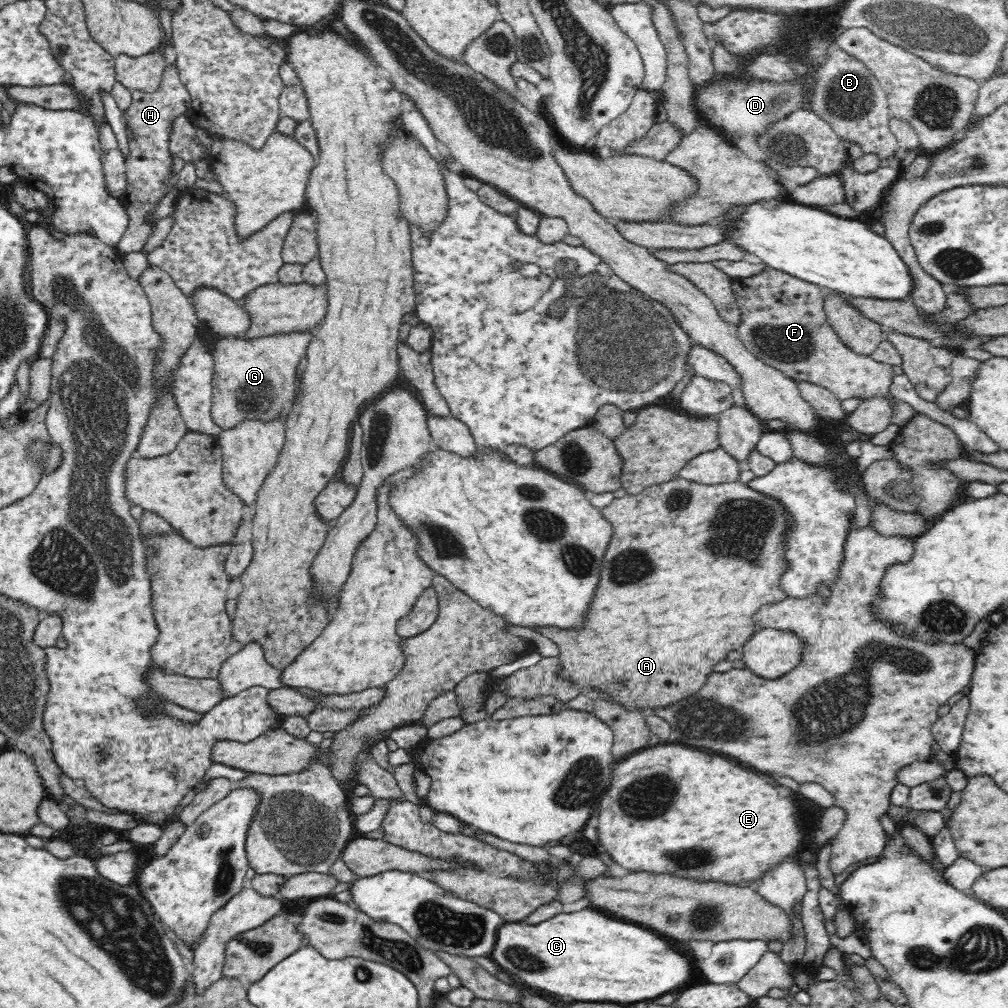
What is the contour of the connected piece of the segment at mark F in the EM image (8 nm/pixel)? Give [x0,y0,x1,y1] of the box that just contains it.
[732,265,918,428]

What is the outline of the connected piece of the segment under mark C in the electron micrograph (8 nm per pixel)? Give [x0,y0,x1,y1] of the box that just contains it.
[491,907,698,1007]

